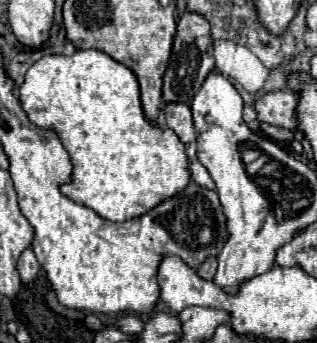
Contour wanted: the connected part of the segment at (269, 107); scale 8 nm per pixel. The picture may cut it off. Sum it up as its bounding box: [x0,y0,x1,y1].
[254,90,296,130]

